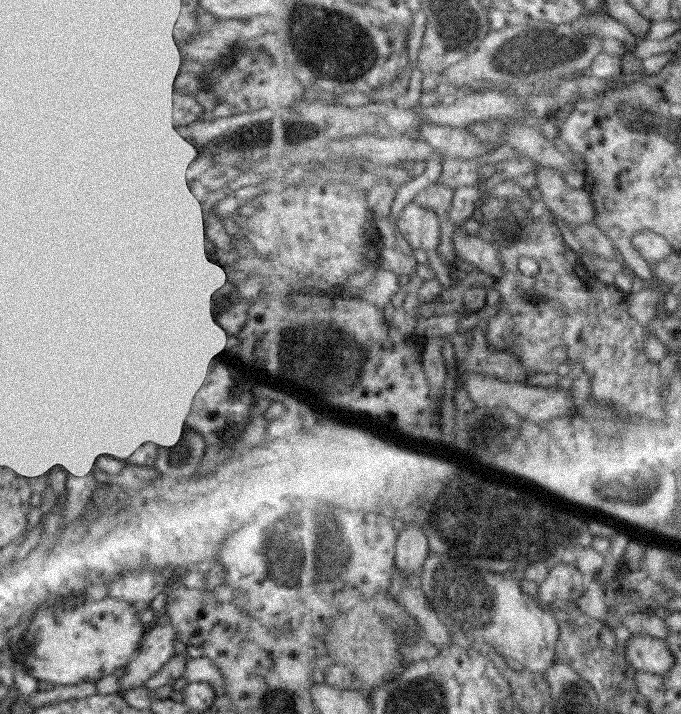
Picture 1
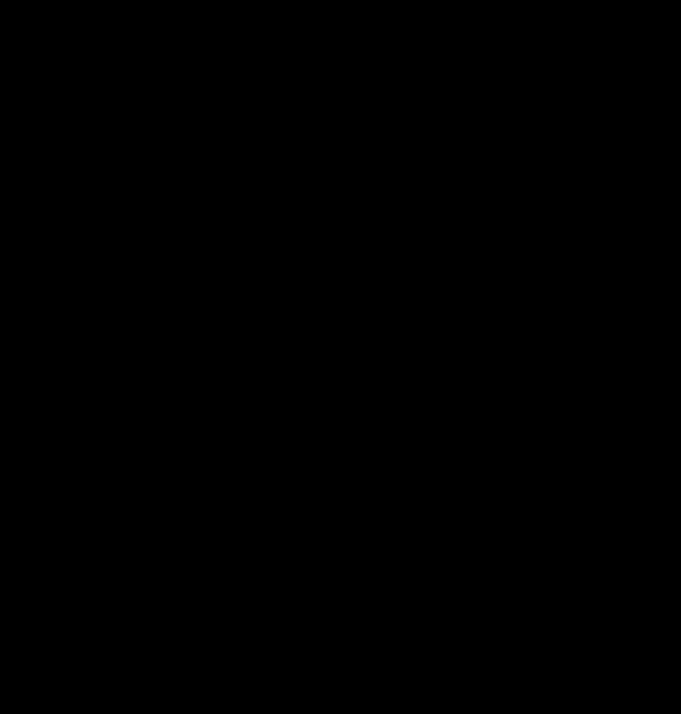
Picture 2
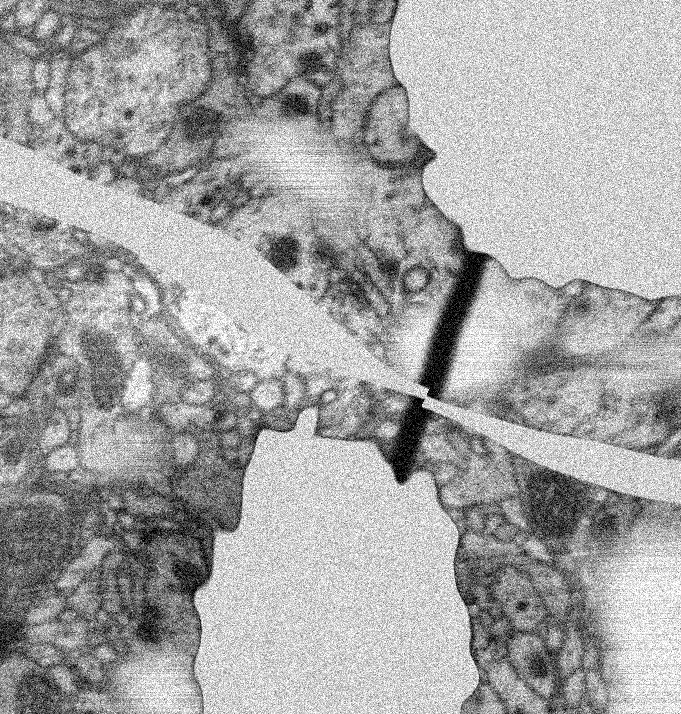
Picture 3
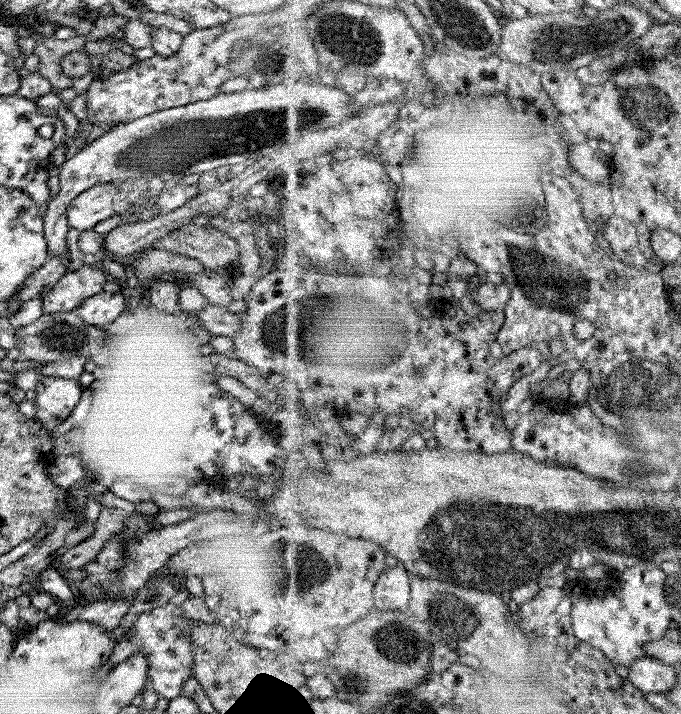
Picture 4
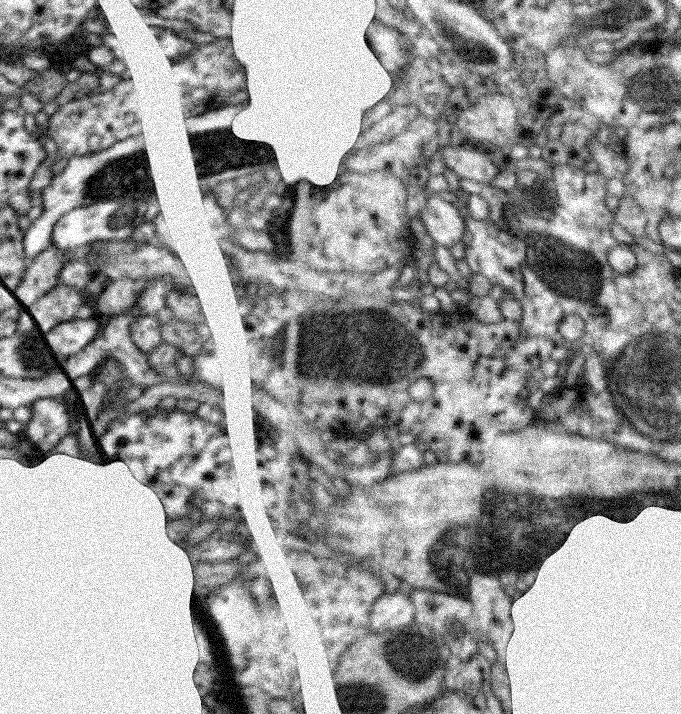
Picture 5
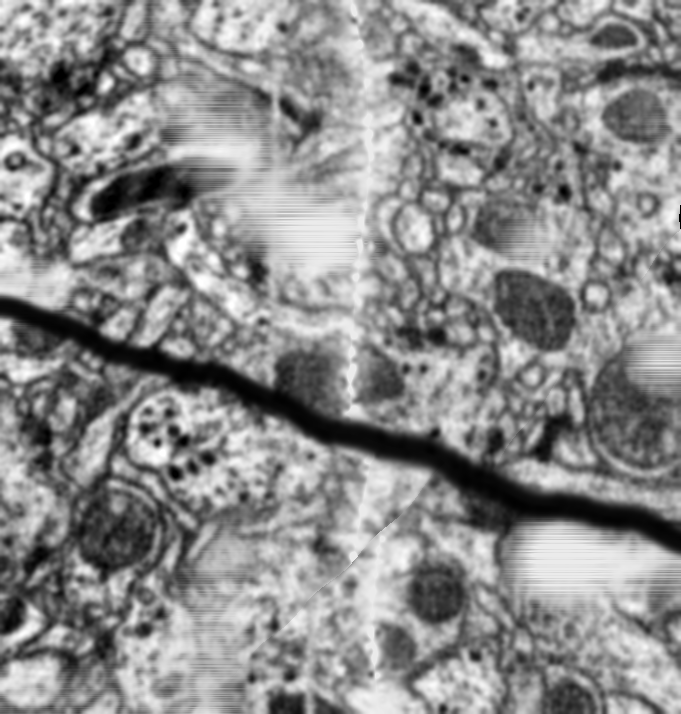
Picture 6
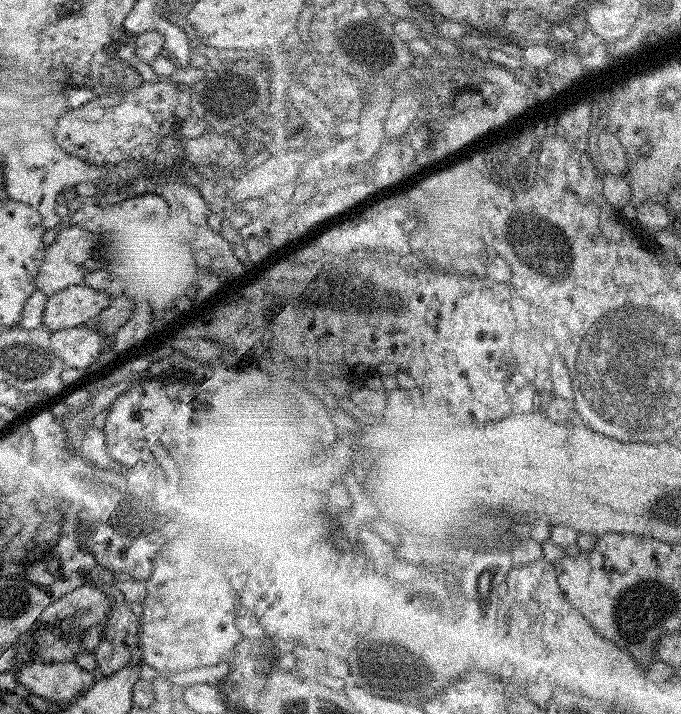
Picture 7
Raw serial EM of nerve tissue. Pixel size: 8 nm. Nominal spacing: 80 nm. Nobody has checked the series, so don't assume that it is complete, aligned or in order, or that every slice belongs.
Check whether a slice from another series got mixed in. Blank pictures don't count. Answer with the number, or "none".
3

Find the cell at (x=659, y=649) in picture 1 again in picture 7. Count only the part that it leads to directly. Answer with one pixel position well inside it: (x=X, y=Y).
(x=677, y=650)

